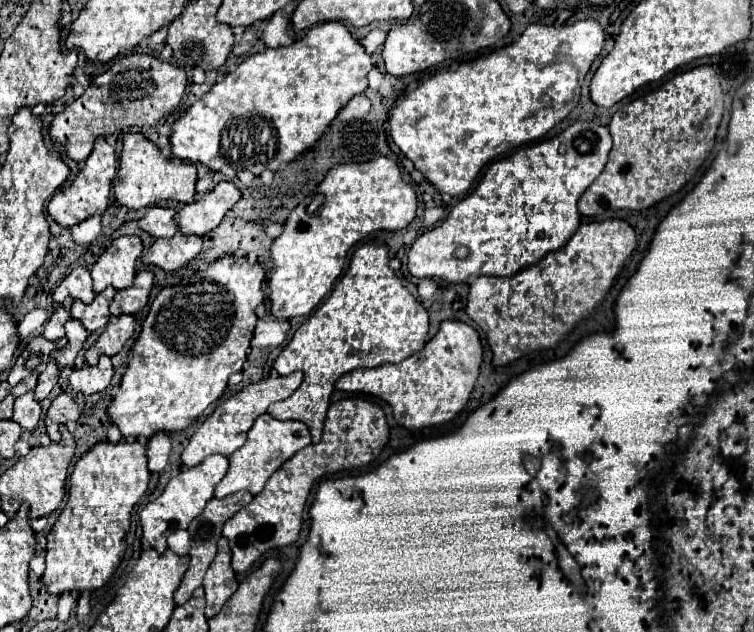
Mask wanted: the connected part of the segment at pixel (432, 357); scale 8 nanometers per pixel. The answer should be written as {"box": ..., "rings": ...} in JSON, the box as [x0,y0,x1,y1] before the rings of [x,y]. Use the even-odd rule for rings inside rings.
{"box":[336,321,482,429],"rings":[[[442,321],[438,333],[412,357],[396,365],[356,369],[336,381],[336,389],[348,393],[370,393],[394,409],[394,419],[406,429],[424,429],[452,421],[468,403],[480,375],[482,343],[478,333],[462,321]]]}

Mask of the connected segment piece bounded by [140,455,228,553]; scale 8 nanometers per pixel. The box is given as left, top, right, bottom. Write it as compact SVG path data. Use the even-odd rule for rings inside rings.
M210 455L200 465L182 469L176 477L172 477L168 481L162 495L142 509L140 523L142 523L144 537L158 553L166 551L166 539L170 533L174 533L178 529L186 529L190 525L190 521L204 511L206 503L214 497L214 487L222 481L226 471L228 471L228 459L224 455Z

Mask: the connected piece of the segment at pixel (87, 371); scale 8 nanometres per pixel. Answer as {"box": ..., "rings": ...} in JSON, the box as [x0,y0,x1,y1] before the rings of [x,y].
{"box":[70,355,114,395],"rings":[[[102,355],[98,365],[94,367],[82,367],[72,371],[70,375],[70,387],[76,393],[84,393],[84,395],[94,395],[98,391],[104,391],[110,385],[110,379],[114,375],[110,357]]]}

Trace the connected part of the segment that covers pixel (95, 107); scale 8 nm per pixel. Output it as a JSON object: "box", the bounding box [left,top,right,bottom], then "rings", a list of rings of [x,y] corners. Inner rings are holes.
{"box":[50,53,188,161],"rings":[[[132,53],[116,59],[108,71],[98,75],[92,85],[64,107],[50,125],[50,137],[64,145],[68,157],[86,161],[92,153],[96,137],[124,133],[128,127],[154,127],[160,119],[170,115],[182,101],[188,77],[180,67],[164,63],[152,55]]]}

